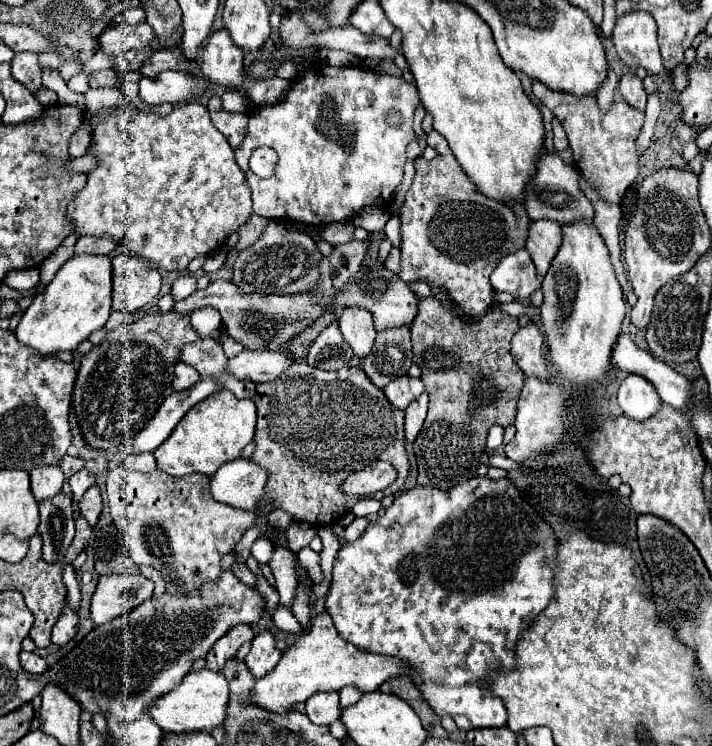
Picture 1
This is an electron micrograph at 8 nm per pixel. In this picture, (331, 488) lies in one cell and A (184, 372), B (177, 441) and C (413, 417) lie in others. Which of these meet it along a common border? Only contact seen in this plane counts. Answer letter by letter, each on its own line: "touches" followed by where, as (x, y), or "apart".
A: touches (193, 367)
B: touches (252, 402)
C: touches (404, 427)

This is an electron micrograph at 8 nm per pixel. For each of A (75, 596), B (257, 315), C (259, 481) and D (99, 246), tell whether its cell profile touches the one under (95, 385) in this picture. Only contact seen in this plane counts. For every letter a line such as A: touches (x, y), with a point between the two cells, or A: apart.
A: apart
B: touches (179, 314)
C: apart
D: apart

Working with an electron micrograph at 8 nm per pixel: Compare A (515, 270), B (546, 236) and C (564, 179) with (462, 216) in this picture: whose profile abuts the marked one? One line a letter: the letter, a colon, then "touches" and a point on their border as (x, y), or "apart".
A: touches (497, 264)
B: touches (527, 234)
C: touches (526, 211)

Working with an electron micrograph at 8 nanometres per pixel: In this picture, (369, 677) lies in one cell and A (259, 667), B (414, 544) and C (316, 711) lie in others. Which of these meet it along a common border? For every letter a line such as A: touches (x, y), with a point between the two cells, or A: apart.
A: touches (273, 668)
B: touches (367, 651)
C: touches (320, 691)

